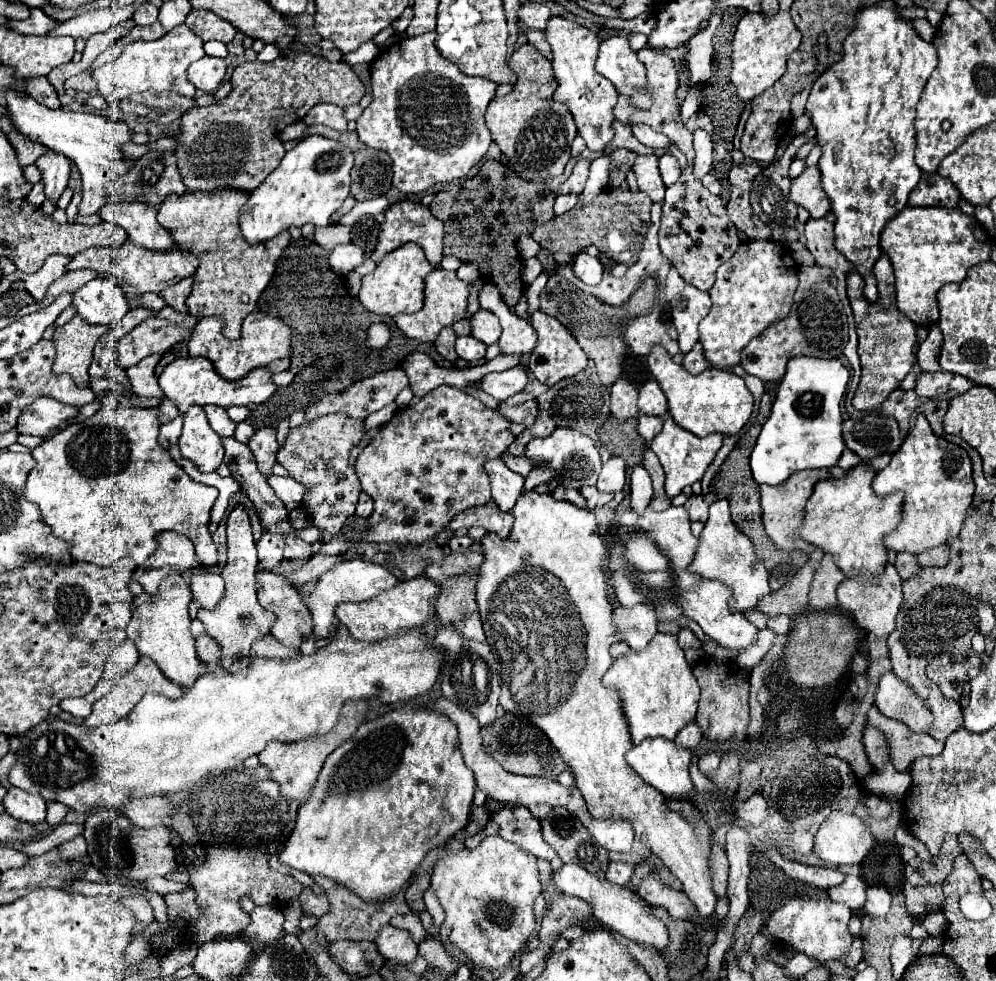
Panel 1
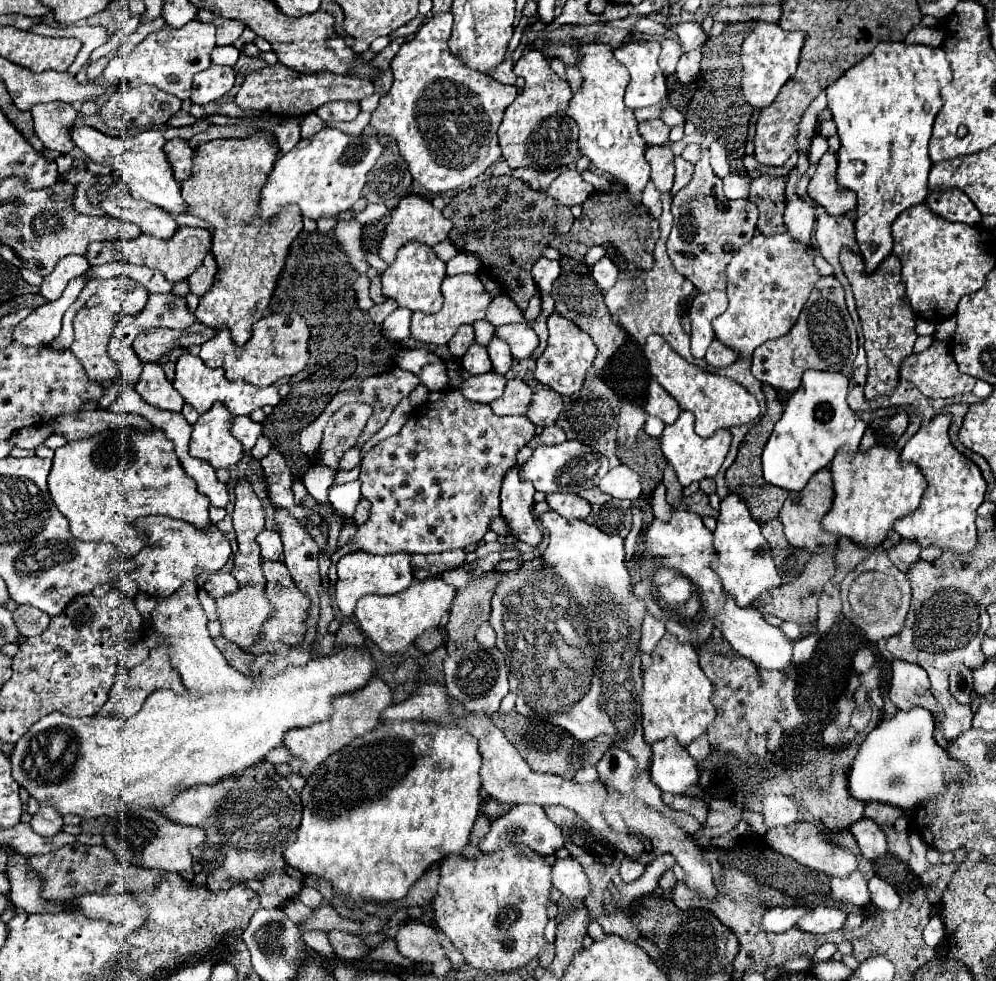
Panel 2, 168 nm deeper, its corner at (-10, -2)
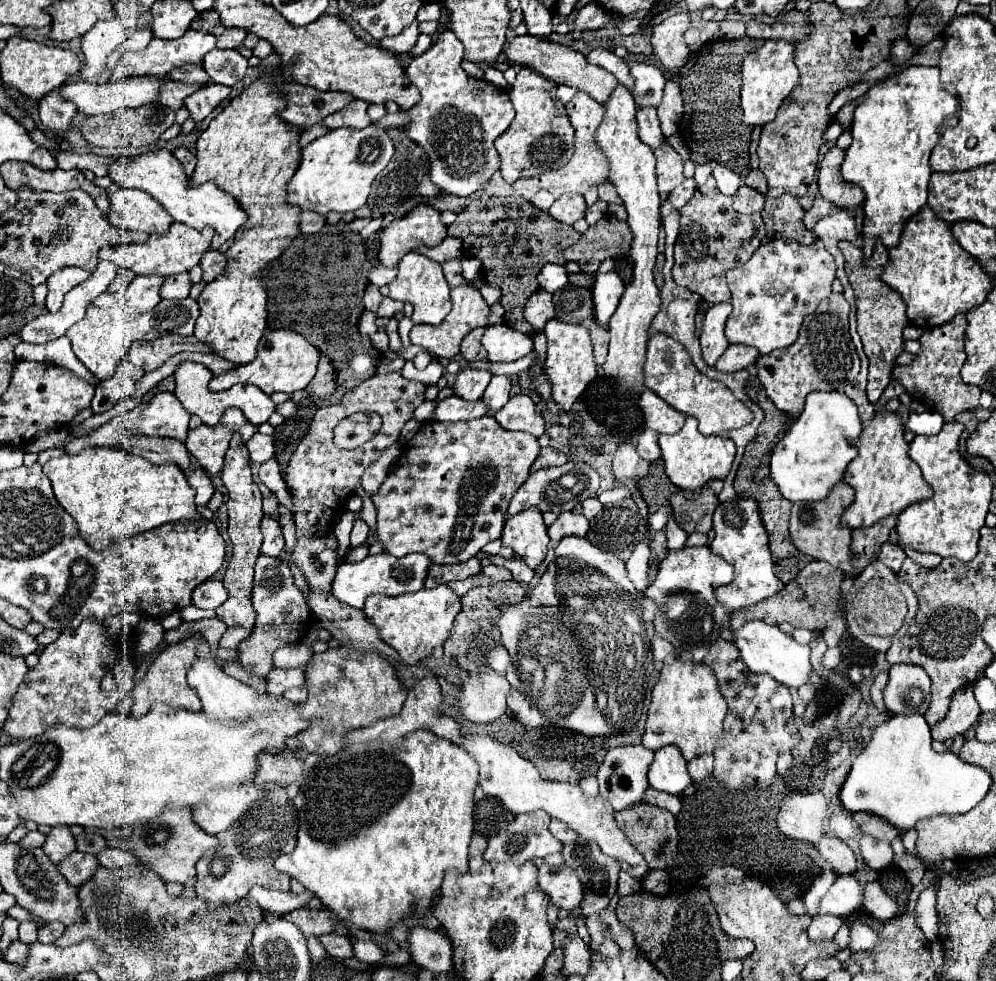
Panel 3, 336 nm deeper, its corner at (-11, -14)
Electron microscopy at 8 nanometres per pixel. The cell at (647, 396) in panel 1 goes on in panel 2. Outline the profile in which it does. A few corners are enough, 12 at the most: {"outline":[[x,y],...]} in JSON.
{"outline":[[655,380],[647,392],[647,414],[673,424],[681,408]]}

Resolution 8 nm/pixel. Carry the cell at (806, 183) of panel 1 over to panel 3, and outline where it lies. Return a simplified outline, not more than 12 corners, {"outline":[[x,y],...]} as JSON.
{"outline":[[844,150],[826,152],[818,192],[834,206],[854,210],[864,192],[840,174]]}

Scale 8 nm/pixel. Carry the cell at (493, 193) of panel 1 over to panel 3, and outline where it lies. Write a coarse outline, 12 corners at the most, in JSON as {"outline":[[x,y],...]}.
{"outline":[[472,200],[448,226],[528,334],[536,274],[580,234],[530,202]]}

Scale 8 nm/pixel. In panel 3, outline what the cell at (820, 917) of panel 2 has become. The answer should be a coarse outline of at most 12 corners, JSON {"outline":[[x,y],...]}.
{"outline":[[814,916],[808,926],[812,940],[832,940],[842,920]]}

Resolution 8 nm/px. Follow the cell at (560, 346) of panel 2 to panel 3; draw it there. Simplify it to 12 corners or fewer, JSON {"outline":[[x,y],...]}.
{"outline":[[546,324],[544,372],[568,412],[596,378],[590,334]]}

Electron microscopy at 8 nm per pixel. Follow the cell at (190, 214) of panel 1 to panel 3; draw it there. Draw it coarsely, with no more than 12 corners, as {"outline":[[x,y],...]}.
{"outline":[[256,80],[196,140],[190,186],[248,214],[198,298],[200,342],[256,358],[264,274],[300,232],[298,128]]}

